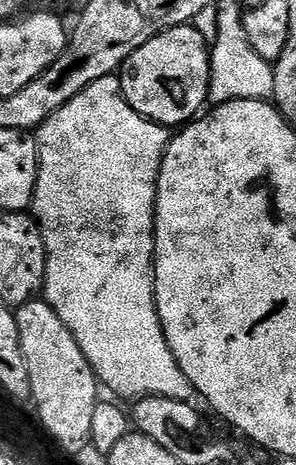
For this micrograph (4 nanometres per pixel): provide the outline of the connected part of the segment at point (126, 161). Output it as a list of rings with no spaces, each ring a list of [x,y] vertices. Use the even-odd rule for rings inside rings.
[[[113,75],[98,79],[98,83],[90,83],[86,91],[74,95],[66,107],[58,107],[46,123],[42,123],[35,134],[36,148],[40,151],[40,166],[36,176],[36,190],[32,196],[30,212],[36,218],[37,225],[40,226],[40,234],[44,240],[44,250],[46,251],[46,275],[44,276],[44,287],[42,290],[43,300],[48,302],[50,307],[70,327],[70,335],[78,339],[78,347],[82,347],[82,355],[90,363],[92,370],[96,372],[99,384],[104,385],[117,398],[132,397],[165,397],[166,399],[178,399],[179,401],[192,401],[194,390],[190,379],[178,367],[174,355],[170,351],[170,343],[166,343],[166,335],[162,331],[162,323],[158,319],[156,310],[156,256],[154,255],[154,239],[156,238],[156,184],[158,175],[162,167],[164,153],[168,149],[170,133],[167,128],[134,111],[130,103],[126,103],[124,92],[120,90],[119,76]]]

